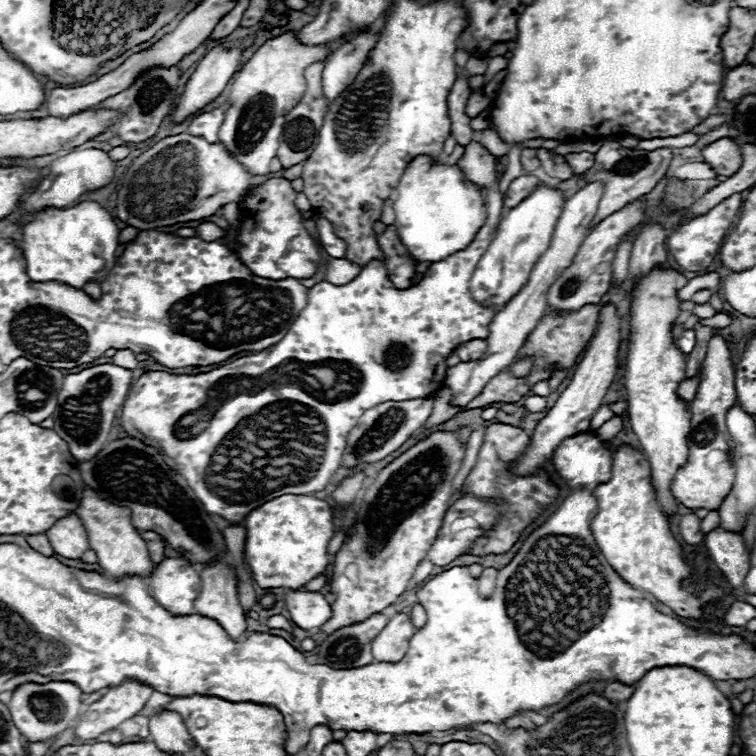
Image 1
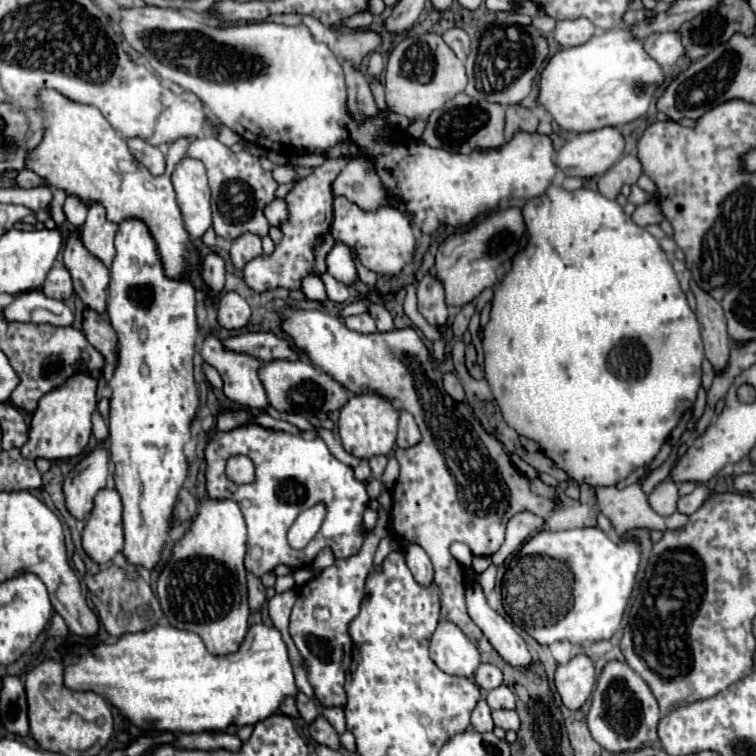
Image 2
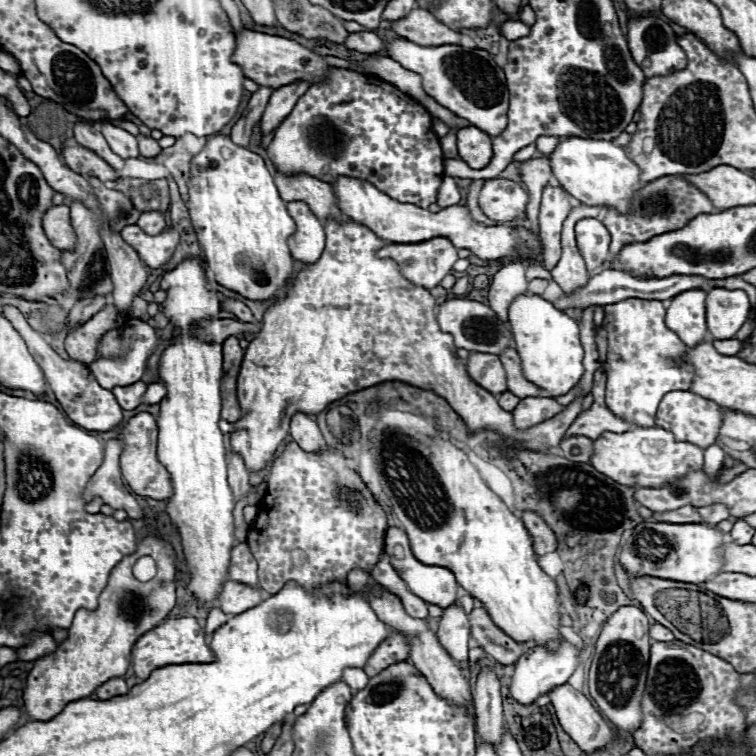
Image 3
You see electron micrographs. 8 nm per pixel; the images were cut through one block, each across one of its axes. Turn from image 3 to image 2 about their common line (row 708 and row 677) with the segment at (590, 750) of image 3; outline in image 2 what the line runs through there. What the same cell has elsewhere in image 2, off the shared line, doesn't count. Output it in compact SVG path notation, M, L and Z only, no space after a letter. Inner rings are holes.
M578 654L568 664L560 664L554 676L554 684L562 696L564 706L578 710L590 698L596 684L594 660L586 654Z

